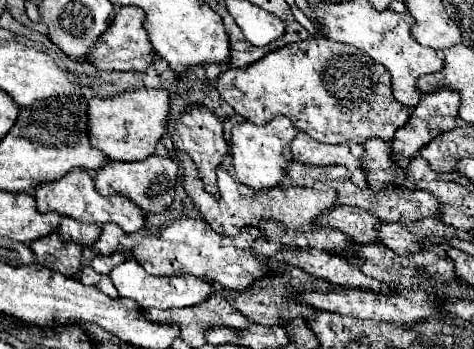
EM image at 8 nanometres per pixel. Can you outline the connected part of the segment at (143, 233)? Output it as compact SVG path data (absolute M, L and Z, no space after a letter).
M180 218L166 228L142 228L134 234L126 234L118 224L106 224L102 228L100 240L96 240L90 250L102 256L110 256L114 252L128 252L128 256L140 262L148 274L192 274L206 280L214 280L228 290L246 290L254 284L254 280L266 276L268 272L264 260L256 258L256 254L250 250L252 240L256 240L258 236L262 236L258 228L244 228L240 236L220 236L208 226L206 220L200 218Z

